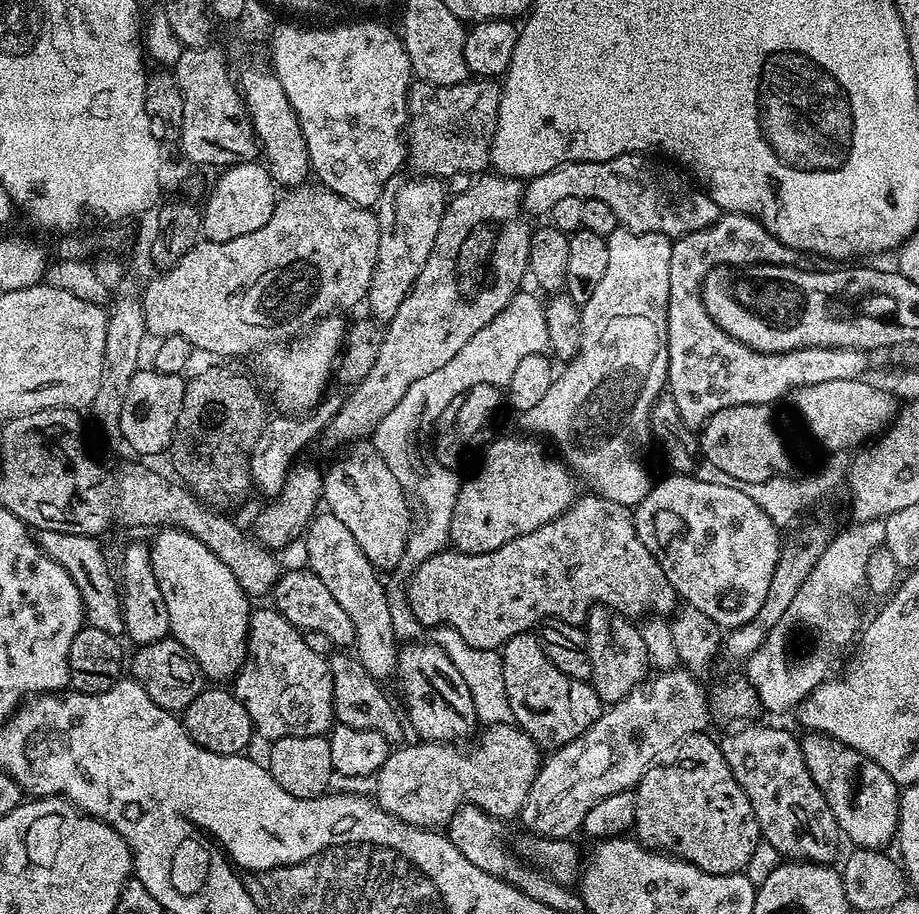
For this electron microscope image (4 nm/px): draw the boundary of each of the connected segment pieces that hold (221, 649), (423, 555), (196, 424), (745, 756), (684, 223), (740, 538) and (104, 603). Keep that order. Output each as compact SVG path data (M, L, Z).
M178 528L157 532L156 541L150 544L153 574L165 598L171 639L186 646L209 681L231 681L248 653L250 598L238 586L230 566L198 538Z
M527 290L517 292L506 306L506 310L499 312L454 360L442 366L442 370L434 370L434 374L418 378L418 382L414 382L414 386L406 390L399 408L395 408L388 415L386 424L387 427L392 427L388 437L375 441L380 457L388 463L389 470L395 474L404 491L418 505L419 515L420 512L424 515L421 520L419 517L418 523L409 534L406 550L394 569L394 576L404 580L403 582L411 581L412 574L418 570L418 566L422 566L422 562L445 551L452 542L450 520L454 518L454 502L458 502L462 480L439 459L424 460L428 452L430 456L429 440L433 435L432 427L443 418L448 407L451 409L458 398L463 397L464 393L474 386L492 384L498 389L503 389L510 382L510 378L514 378L514 369L522 363L522 358L538 356L549 351L551 340L546 326L545 301L539 295L536 296L531 296Z
M208 368L185 383L170 457L181 476L177 477L203 503L217 510L228 510L253 487L248 458L270 419L265 393L261 392L250 377L228 368Z
M760 722L737 727L740 729L721 739L719 745L738 786L754 806L763 843L774 846L781 857L792 862L831 865L842 833L822 790L806 770L800 740L784 728L756 723Z
M628 153L603 162L562 163L546 174L533 177L525 189L523 209L532 216L549 215L554 206L565 198L578 197L581 200L604 201L612 210L617 223L632 233L661 233L669 238L679 238L694 230L702 230L714 225L722 215L708 192L696 185L691 179L686 180L676 169L656 161L656 158L643 153Z
M668 474L665 480L657 479L655 483L653 483L652 489L646 494L644 501L636 505L634 515L636 518L638 538L642 538L646 550L650 550L650 554L654 554L654 558L662 566L662 570L666 574L670 586L674 586L677 597L679 597L687 607L702 610L702 614L707 614L709 618L714 618L714 622L721 630L740 628L743 624L750 622L756 617L758 610L762 610L762 602L766 602L766 594L770 590L770 582L774 578L774 570L780 561L782 551L780 534L782 534L782 532L781 529L771 521L769 514L766 514L766 510L757 504L757 502L754 502L749 495L742 494L741 490L734 490L733 487L702 482L695 474Z
M49 526L39 533L38 543L48 557L70 574L74 586L78 586L80 597L84 599L84 619L91 627L106 630L106 634L119 637L124 632L124 613L121 609L121 597L118 584L108 573L108 564L104 561L101 541L95 536L66 534L55 526Z

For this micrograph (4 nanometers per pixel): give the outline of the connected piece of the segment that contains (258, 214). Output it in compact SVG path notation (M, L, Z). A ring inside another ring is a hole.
M236 162L231 166L225 167L224 172L216 180L216 185L212 188L212 193L208 196L208 201L202 204L202 215L200 217L200 231L203 239L207 242L230 242L234 238L242 238L242 234L254 234L254 230L262 230L262 226L266 226L266 222L270 222L270 218L276 209L278 199L278 185L269 174L267 167L263 163L260 164L240 164L244 162Z

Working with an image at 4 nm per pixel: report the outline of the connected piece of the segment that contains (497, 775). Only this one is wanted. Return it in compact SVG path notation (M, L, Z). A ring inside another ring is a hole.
M515 723L487 725L479 733L476 742L473 748L464 748L468 746L461 746L456 742L415 742L416 744L408 744L397 752L396 749L389 751L386 762L375 775L375 803L402 822L412 824L415 828L433 830L447 825L464 805L478 807L500 822L507 822L511 816L512 819L519 817L542 763L540 745Z

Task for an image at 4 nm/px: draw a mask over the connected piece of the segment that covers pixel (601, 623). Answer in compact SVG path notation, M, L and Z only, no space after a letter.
M591 608L586 621L586 635L592 670L590 683L605 705L617 704L649 679L650 661L646 654L646 642L642 642L639 627L629 617L614 608Z

